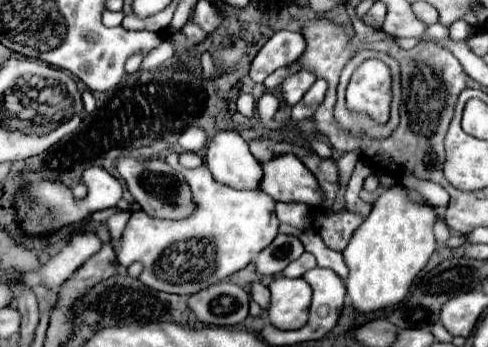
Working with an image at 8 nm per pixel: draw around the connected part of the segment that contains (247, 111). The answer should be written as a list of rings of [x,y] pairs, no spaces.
[[[249,94],[240,95],[236,105],[241,114],[245,114],[245,116],[249,116],[249,118],[253,116],[253,110],[255,110],[255,100],[253,100]]]

